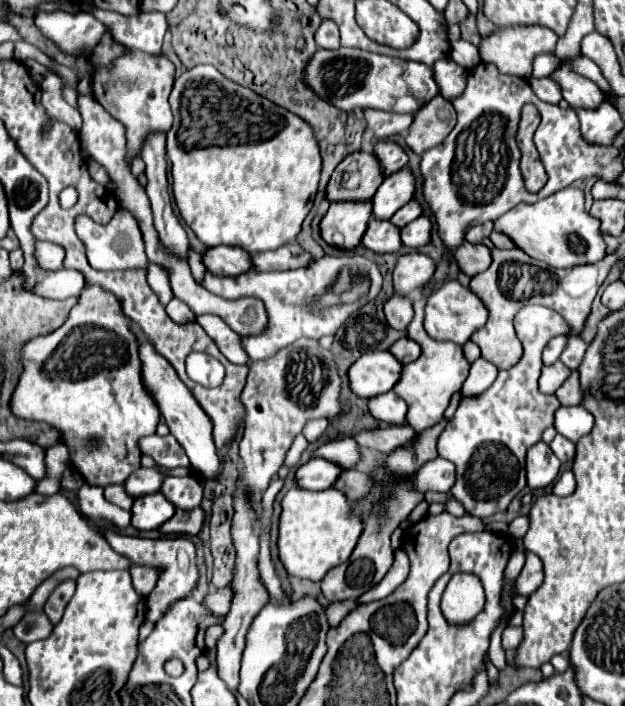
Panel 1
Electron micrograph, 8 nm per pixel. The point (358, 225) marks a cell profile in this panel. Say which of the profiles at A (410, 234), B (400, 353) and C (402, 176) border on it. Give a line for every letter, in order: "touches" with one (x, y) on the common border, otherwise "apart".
A: apart
B: apart
C: touches (371, 208)

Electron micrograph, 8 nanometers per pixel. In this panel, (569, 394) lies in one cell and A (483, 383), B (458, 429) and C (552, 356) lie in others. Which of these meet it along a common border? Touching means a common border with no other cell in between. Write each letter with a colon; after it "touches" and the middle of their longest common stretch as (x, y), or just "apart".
A: apart
B: touches (557, 399)
C: apart

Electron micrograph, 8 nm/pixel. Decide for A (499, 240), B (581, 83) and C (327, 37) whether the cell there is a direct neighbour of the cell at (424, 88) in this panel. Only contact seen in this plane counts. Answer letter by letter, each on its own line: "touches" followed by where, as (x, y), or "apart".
A: apart
B: apart
C: touches (328, 48)

